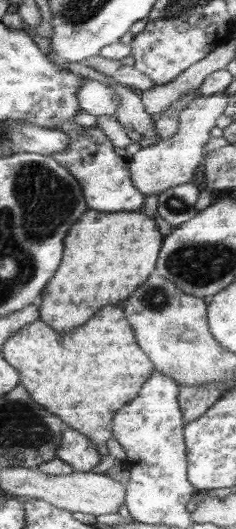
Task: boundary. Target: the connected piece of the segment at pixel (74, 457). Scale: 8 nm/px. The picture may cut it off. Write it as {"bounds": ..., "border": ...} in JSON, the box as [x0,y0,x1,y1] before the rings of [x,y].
{"bounds":[59,425,104,472],"border":[[[70,425],[64,427],[59,457],[64,462],[70,463],[78,472],[90,472],[94,466],[104,461],[104,457],[96,450],[94,441]]]}

